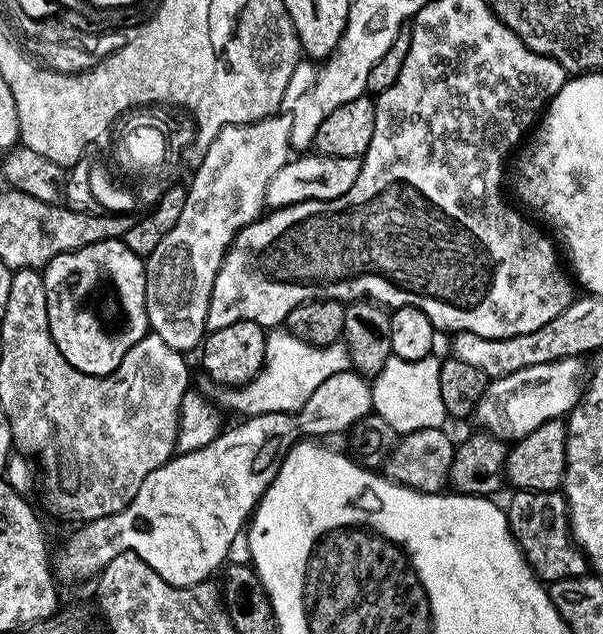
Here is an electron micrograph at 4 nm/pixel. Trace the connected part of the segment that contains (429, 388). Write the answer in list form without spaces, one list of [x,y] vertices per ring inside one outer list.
[[[392,355],[387,358],[382,372],[373,377],[373,411],[382,416],[398,434],[428,427],[442,428],[447,423],[441,384],[438,383],[441,361],[435,358],[428,355],[418,361],[404,361],[402,357]]]

